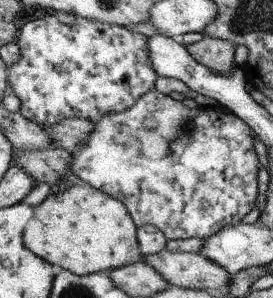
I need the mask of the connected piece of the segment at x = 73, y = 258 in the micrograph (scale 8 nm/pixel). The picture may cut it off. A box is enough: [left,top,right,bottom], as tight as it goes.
[23,184,143,276]

